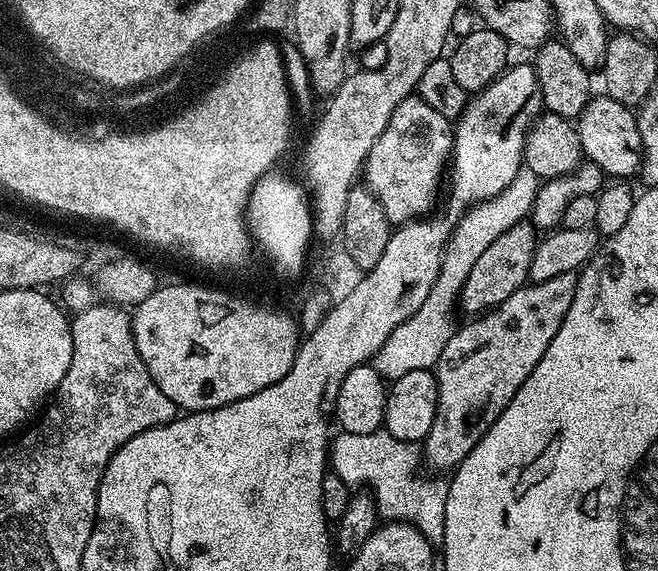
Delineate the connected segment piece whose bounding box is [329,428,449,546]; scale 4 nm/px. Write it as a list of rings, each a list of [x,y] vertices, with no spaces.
[[[383,428],[370,434],[339,431],[329,445],[329,465],[350,488],[369,488],[376,502],[377,515],[386,522],[415,526],[431,543],[438,546],[445,536],[447,481],[414,477],[422,466],[422,450],[415,444],[396,439]]]

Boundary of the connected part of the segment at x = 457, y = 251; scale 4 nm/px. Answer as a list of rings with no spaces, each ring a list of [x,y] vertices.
[[[520,167],[518,174],[514,174],[514,180],[506,190],[502,190],[494,198],[483,200],[481,204],[473,204],[467,212],[461,216],[452,232],[452,237],[444,245],[444,261],[438,270],[438,278],[434,286],[430,286],[430,294],[426,294],[426,302],[402,322],[382,342],[382,346],[372,357],[370,363],[372,369],[385,381],[391,382],[402,378],[402,374],[410,374],[410,370],[432,370],[440,360],[442,350],[446,350],[446,342],[450,342],[454,331],[452,324],[452,311],[457,311],[460,291],[470,278],[470,270],[474,262],[501,235],[510,230],[510,226],[519,224],[529,219],[534,198],[538,194],[542,181],[534,174],[534,170]]]

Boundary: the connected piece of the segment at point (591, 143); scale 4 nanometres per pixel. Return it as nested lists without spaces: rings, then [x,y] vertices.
[[[606,94],[593,95],[575,121],[580,139],[580,151],[591,163],[596,164],[608,178],[635,177],[640,170],[642,136],[638,134],[636,112],[631,107]]]

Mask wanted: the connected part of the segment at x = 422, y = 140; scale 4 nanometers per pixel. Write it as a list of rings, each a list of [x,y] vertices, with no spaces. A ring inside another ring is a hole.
[[[393,122],[388,125],[387,133],[380,136],[372,147],[372,155],[366,165],[366,184],[375,191],[389,222],[415,220],[431,209],[428,207],[436,196],[436,187],[439,184],[441,187],[441,176],[449,163],[451,151],[452,137],[449,129],[436,128],[431,132],[420,124]],[[403,172],[408,175],[404,180],[404,192],[396,193],[396,187],[400,184],[396,176],[402,175]],[[396,203],[400,203],[400,208],[396,208]]]

